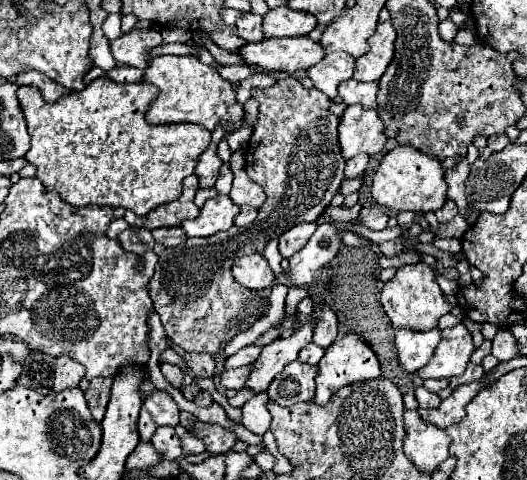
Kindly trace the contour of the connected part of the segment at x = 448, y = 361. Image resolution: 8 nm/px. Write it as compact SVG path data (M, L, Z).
M458 323L452 329L442 329L442 339L430 359L416 375L420 379L450 379L464 373L470 355L474 353L472 335L464 323Z

